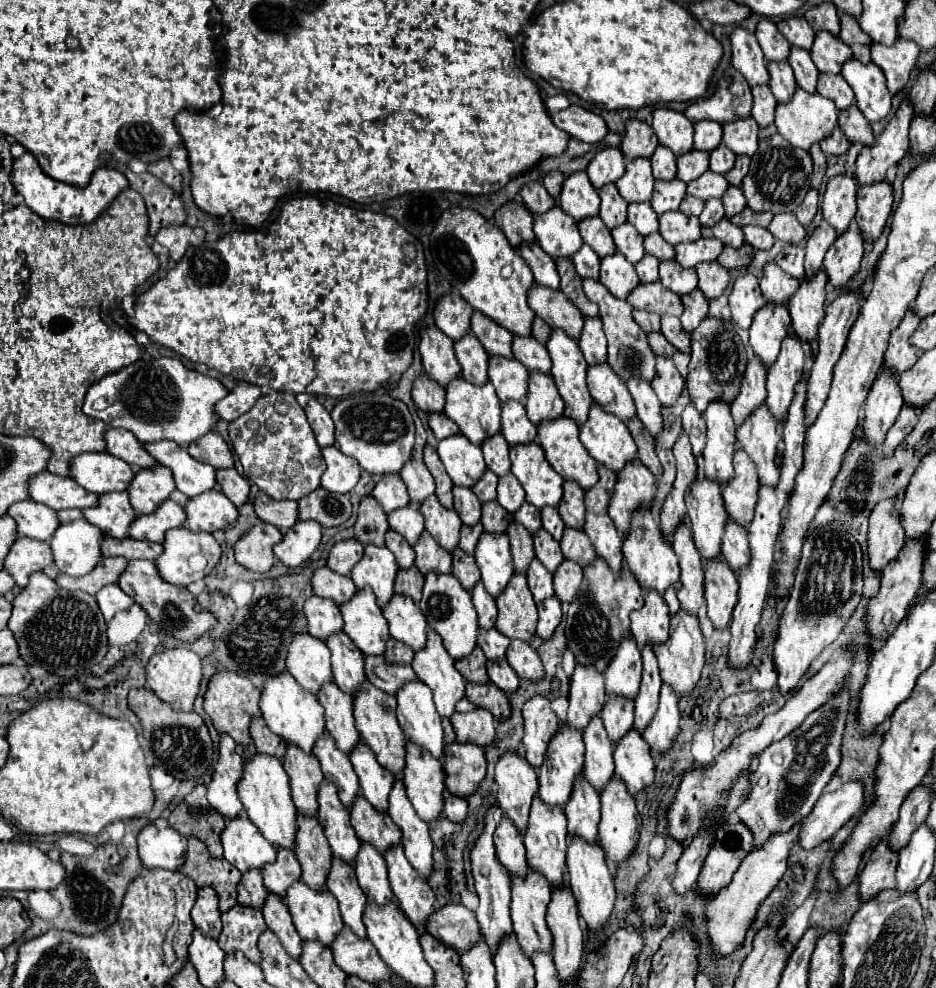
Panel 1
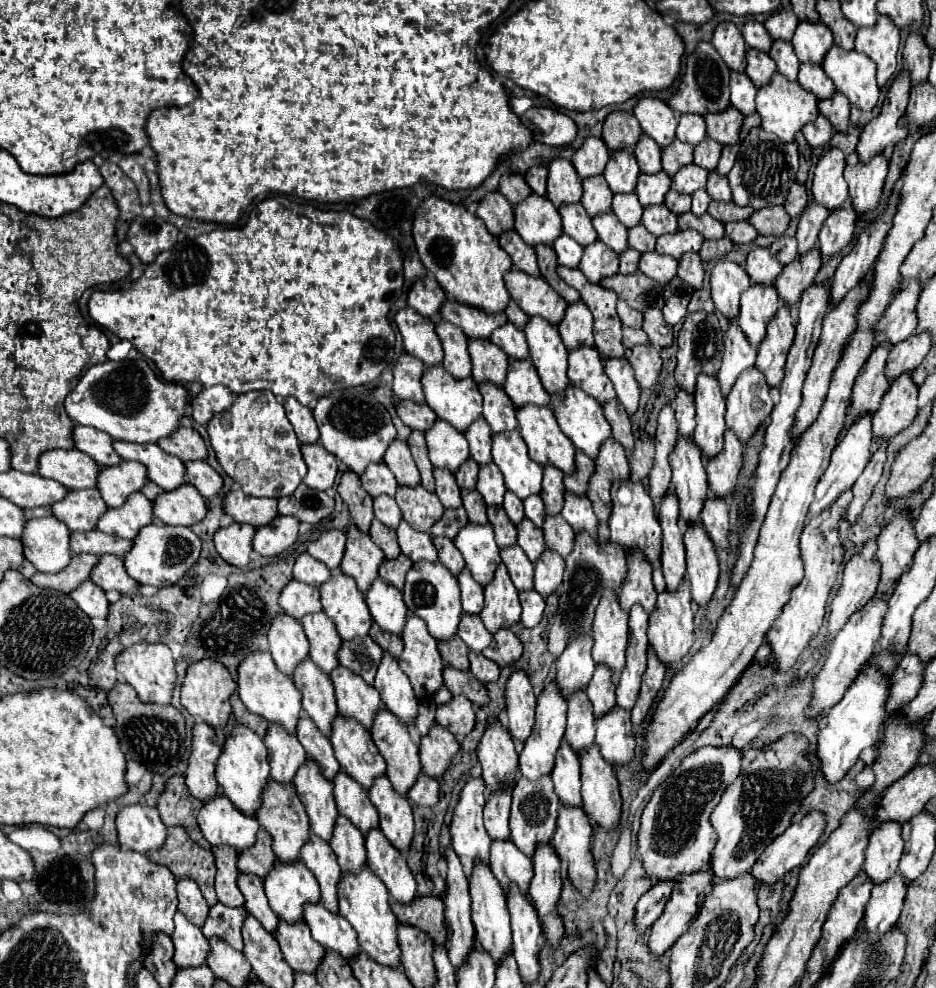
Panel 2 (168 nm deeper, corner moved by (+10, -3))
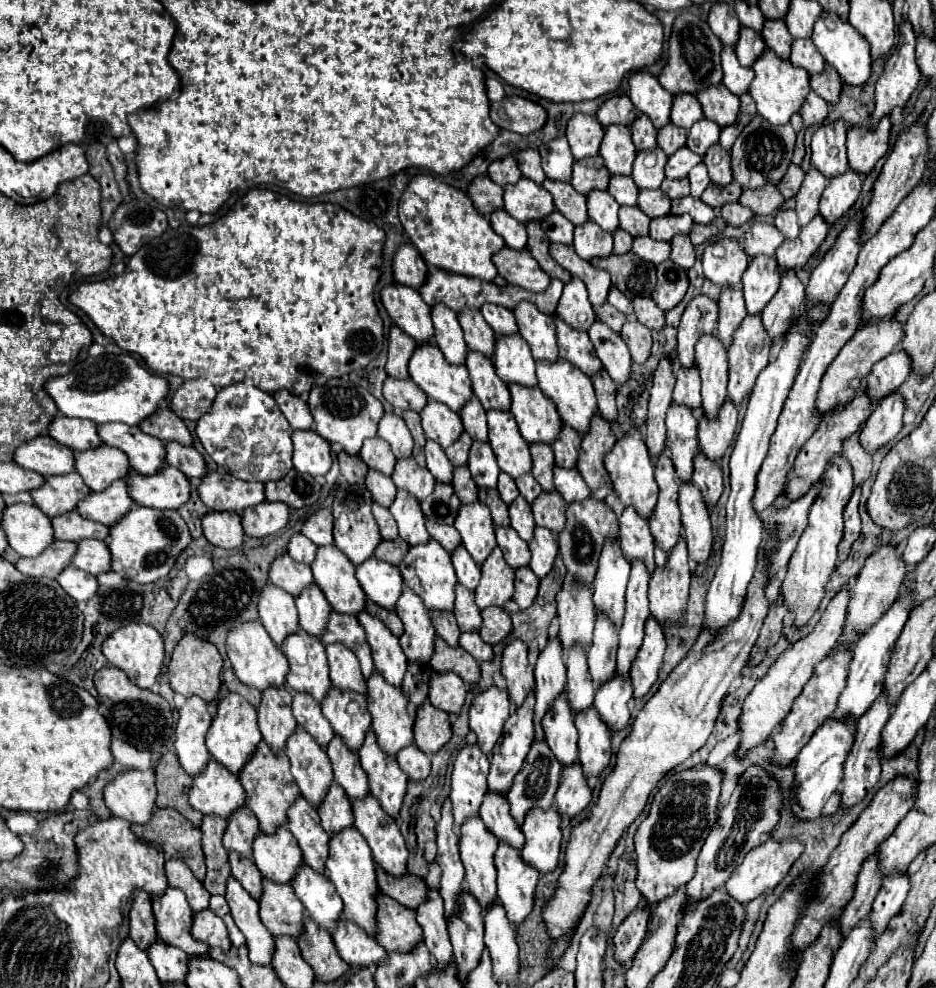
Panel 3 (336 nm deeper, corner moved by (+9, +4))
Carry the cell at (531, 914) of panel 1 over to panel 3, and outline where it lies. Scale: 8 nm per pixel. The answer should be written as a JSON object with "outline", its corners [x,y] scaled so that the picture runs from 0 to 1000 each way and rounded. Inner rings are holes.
{"outline":[[[518,807],[516,819],[512,823],[520,841],[525,841],[533,853],[542,853],[552,861],[559,859],[561,847],[544,825],[544,815],[540,807]]]}

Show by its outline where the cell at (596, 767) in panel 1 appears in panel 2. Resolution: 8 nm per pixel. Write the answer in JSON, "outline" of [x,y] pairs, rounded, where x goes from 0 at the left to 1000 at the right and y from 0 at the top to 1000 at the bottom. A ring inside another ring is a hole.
{"outline":[[[613,700],[607,709],[607,731],[605,731],[605,751],[618,761],[635,753],[637,729],[632,725],[632,713],[624,700]]]}

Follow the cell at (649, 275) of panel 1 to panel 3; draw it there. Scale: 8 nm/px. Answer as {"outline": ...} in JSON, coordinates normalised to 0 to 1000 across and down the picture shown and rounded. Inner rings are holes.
{"outline":[[[659,232],[659,234],[655,236],[655,240],[657,240],[657,250],[655,250],[655,256],[657,256],[657,258],[668,258],[668,256],[674,254],[676,240],[674,240],[670,234]]]}

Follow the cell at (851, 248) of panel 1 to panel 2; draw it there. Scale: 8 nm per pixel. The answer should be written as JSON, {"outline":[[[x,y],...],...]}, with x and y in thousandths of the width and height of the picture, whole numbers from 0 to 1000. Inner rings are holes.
{"outline":[[[904,204],[900,211],[893,211],[891,215],[887,215],[887,219],[882,221],[882,227],[878,229],[876,237],[874,237],[874,251],[878,255],[878,259],[889,259],[893,255],[897,255],[912,239],[912,231],[915,231],[915,221],[917,217],[912,215],[912,209],[908,204]]]}

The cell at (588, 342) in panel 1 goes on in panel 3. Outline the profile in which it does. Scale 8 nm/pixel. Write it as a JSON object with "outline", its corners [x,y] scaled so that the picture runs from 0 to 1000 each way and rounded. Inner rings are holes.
{"outline":[[[612,280],[612,284],[604,288],[593,321],[597,321],[599,325],[619,335],[629,335],[631,327],[636,327],[638,319],[627,303],[627,293],[623,284],[619,284],[616,280]]]}

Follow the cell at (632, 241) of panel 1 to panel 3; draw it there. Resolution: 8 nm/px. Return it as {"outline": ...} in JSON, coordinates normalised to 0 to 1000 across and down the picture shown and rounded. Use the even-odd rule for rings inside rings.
{"outline":[[[649,193],[631,195],[631,199],[627,199],[627,212],[629,222],[636,224],[644,234],[657,236],[661,232],[661,207]]]}

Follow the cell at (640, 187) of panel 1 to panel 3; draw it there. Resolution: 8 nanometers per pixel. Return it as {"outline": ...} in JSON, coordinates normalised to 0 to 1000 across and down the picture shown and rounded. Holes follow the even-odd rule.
{"outline":[[[653,127],[653,131],[646,131],[640,157],[646,161],[646,169],[653,177],[674,177],[681,151],[674,143],[672,129]]]}

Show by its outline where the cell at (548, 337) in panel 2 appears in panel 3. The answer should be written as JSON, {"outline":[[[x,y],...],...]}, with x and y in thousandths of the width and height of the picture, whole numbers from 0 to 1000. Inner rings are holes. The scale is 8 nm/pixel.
{"outline":[[[567,307],[552,309],[548,317],[552,321],[554,339],[565,347],[572,365],[593,367],[597,363],[597,349],[591,319],[578,317]]]}

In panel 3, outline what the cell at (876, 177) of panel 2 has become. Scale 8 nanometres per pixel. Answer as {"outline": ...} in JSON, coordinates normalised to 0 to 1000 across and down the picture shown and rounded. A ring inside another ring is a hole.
{"outline":[[[950,118],[939,122],[937,131],[926,131],[926,127],[913,127],[905,135],[905,159],[907,169],[920,179],[928,177],[935,165],[950,151]]]}

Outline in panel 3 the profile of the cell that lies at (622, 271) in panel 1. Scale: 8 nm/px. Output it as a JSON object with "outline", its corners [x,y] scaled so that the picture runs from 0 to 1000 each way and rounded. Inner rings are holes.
{"outline":[[[627,224],[625,228],[614,230],[612,250],[625,264],[631,264],[634,260],[651,260],[655,256],[655,238],[640,232],[634,224]]]}

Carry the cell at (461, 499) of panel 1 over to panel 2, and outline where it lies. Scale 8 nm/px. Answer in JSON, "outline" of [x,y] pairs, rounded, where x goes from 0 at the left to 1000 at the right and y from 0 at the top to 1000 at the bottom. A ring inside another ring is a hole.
{"outline":[[[464,474],[464,484],[466,484],[466,502],[474,510],[474,514],[489,514],[494,512],[491,506],[491,494],[485,486],[483,478],[476,478],[474,474]]]}

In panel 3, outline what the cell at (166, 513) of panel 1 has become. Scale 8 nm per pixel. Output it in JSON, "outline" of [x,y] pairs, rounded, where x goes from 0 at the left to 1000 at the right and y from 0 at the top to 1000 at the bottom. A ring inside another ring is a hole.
{"outline":[[[127,485],[127,487],[121,487],[121,491],[116,491],[114,497],[93,501],[84,509],[82,519],[91,525],[121,533],[142,515],[142,511],[144,507],[138,501],[136,487]]]}

